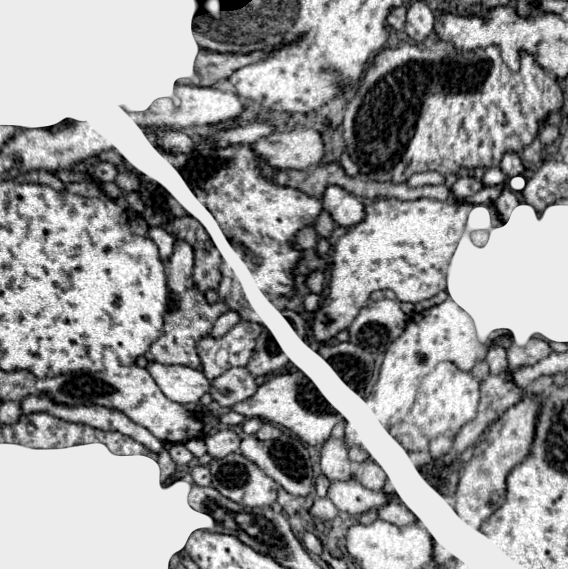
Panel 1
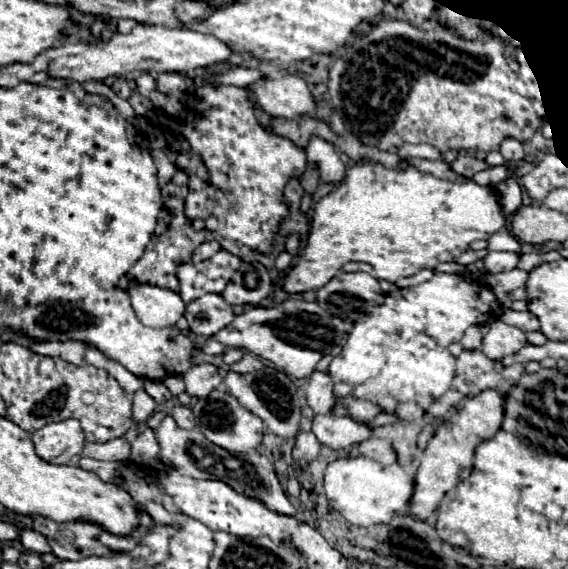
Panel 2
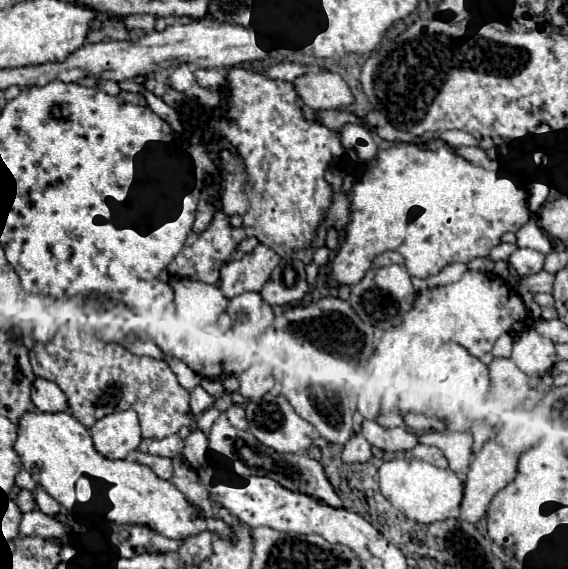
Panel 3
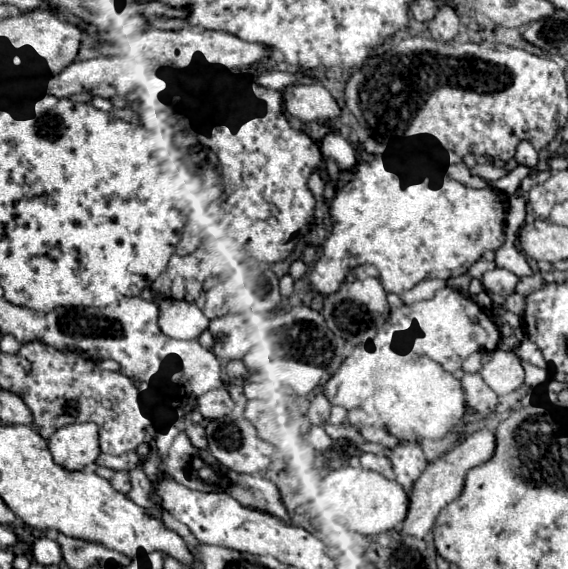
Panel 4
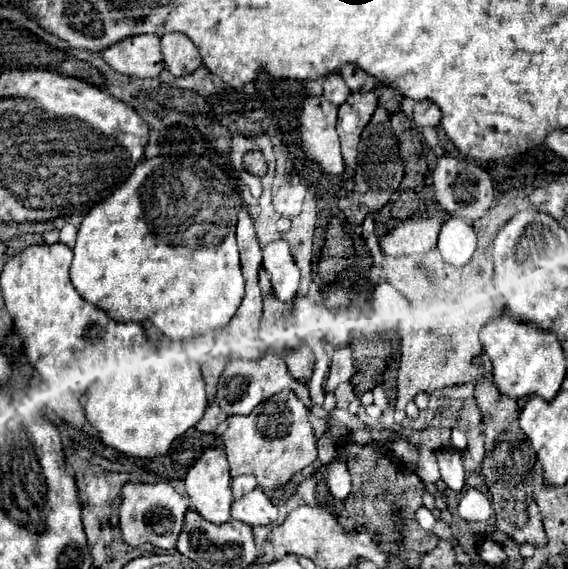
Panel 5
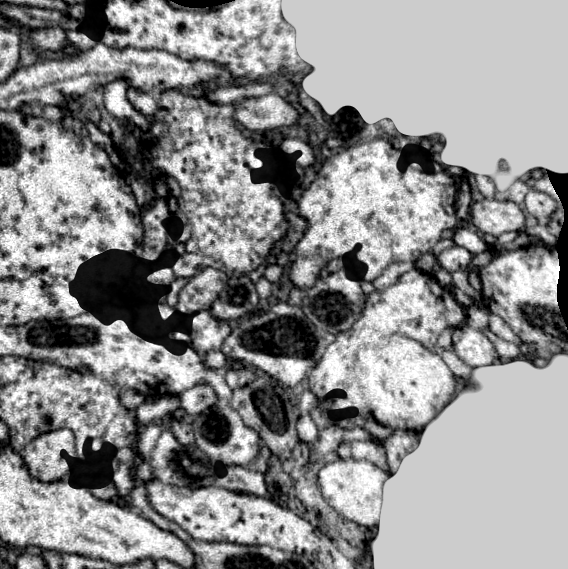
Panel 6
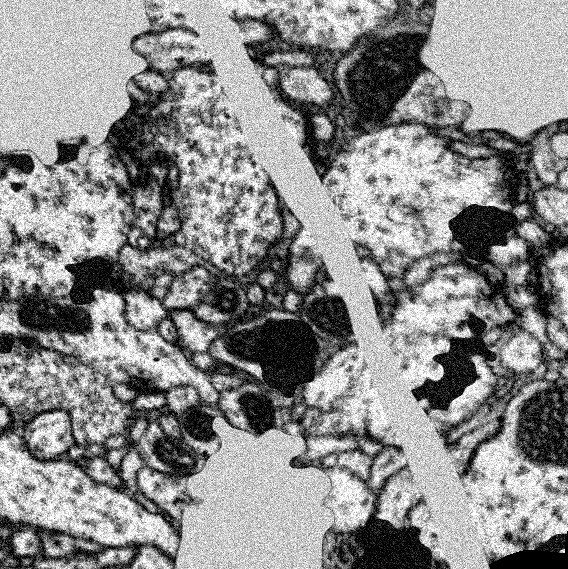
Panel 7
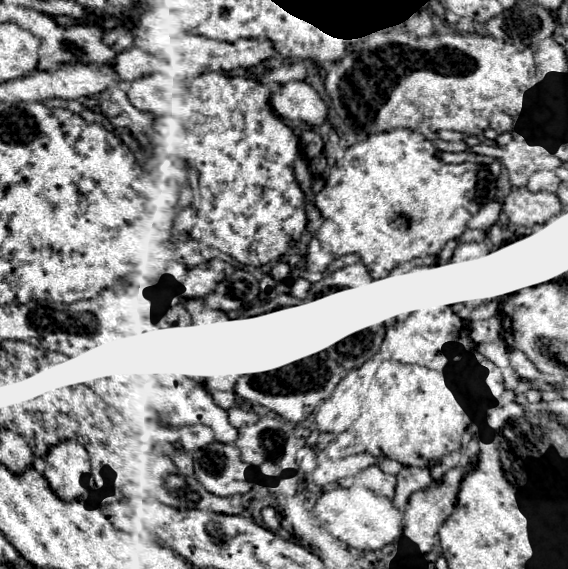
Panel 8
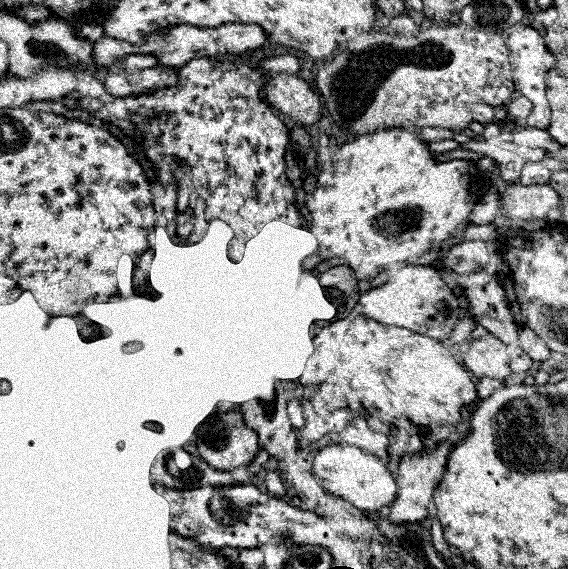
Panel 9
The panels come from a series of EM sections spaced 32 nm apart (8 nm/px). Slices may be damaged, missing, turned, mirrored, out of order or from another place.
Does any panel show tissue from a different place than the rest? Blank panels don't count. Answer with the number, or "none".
5

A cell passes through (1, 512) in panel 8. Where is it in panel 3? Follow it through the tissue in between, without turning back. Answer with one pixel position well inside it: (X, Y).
(56, 449)

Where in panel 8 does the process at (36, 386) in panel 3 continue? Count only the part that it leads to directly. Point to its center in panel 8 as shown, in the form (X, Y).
(14, 451)

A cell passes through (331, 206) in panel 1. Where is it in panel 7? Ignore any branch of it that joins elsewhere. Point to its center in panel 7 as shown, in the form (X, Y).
(321, 128)

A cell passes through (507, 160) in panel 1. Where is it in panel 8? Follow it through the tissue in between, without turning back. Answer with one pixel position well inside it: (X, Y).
(502, 122)

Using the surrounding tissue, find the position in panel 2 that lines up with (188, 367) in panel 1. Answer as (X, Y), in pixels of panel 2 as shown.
(165, 288)

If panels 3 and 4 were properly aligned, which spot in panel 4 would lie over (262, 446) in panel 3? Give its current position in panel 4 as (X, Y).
(220, 465)

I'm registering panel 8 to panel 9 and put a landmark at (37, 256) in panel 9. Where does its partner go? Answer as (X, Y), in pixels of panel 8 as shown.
(32, 244)

